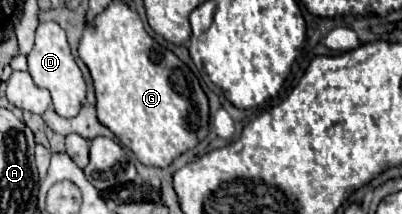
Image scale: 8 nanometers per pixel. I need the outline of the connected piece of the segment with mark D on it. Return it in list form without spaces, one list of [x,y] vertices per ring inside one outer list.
[[[41,22],[37,26],[37,32],[35,32],[35,44],[33,44],[33,50],[27,54],[27,68],[29,68],[29,74],[35,82],[35,86],[39,88],[45,88],[51,92],[51,98],[53,98],[53,108],[59,116],[63,118],[71,118],[79,112],[83,100],[85,100],[85,80],[81,76],[81,70],[77,68],[73,56],[71,56],[71,50],[69,50],[69,44],[67,44],[67,38],[65,38],[65,32],[61,30],[59,24],[55,22]]]

